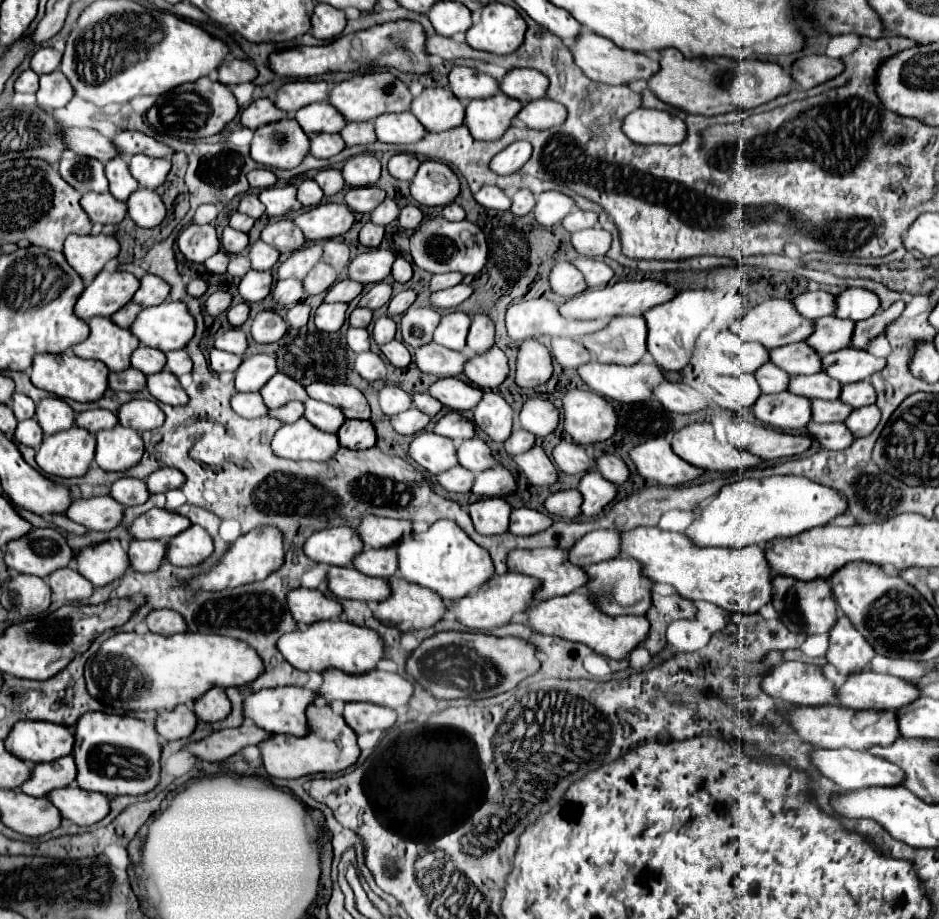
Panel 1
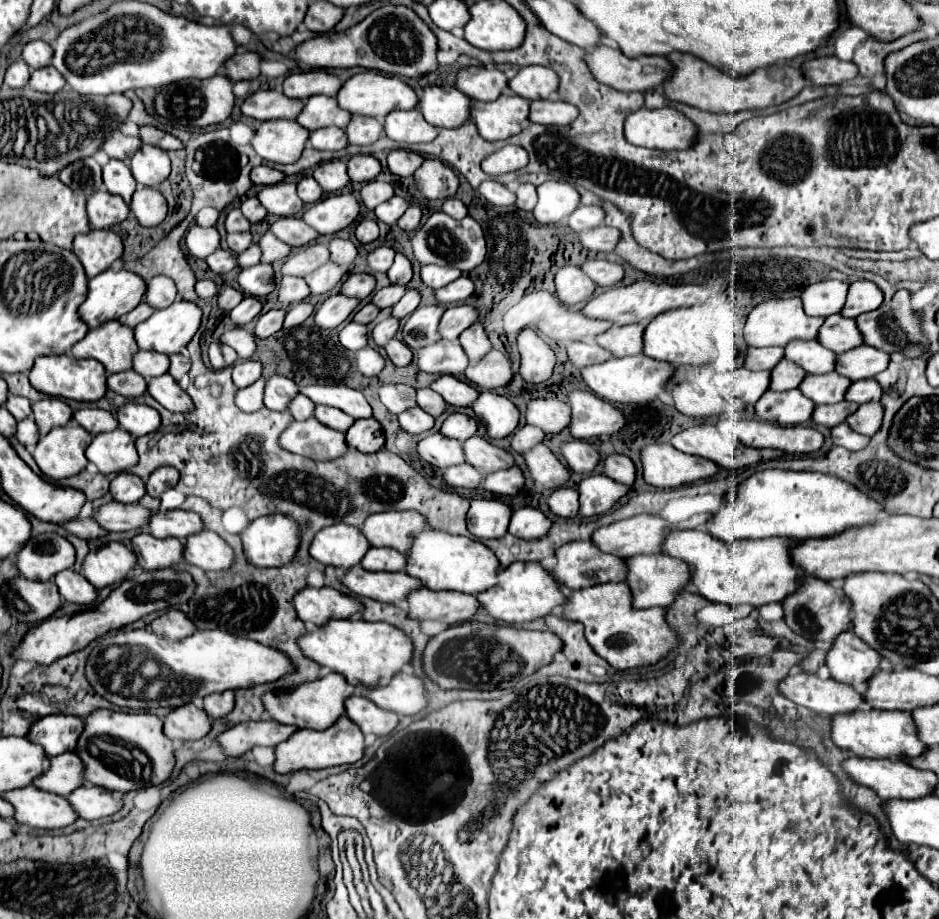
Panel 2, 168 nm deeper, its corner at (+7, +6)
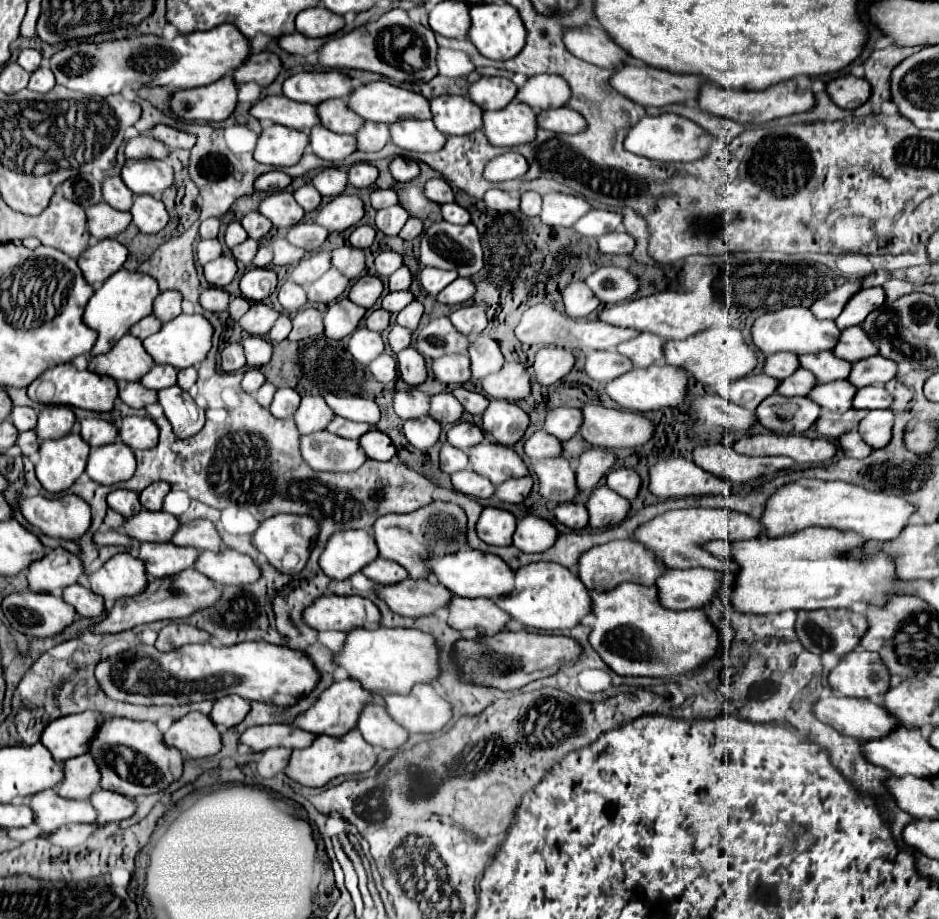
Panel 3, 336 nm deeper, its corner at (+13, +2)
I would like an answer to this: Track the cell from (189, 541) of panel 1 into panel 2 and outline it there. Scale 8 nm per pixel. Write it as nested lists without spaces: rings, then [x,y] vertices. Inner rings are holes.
[[[203,530],[185,540],[185,560],[201,570],[229,570],[235,562],[233,548],[215,532]]]

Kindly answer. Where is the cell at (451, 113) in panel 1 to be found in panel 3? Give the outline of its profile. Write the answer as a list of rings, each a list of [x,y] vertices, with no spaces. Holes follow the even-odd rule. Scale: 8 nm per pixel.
[[[437,96],[431,100],[431,112],[435,128],[445,136],[481,128],[481,110],[467,96]]]

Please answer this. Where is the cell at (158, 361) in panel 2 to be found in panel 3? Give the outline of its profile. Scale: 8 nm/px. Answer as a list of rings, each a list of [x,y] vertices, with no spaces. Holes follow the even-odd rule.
[[[153,364],[153,368],[141,378],[141,384],[151,390],[161,390],[173,386],[175,380],[177,380],[177,370],[173,370],[171,364]]]

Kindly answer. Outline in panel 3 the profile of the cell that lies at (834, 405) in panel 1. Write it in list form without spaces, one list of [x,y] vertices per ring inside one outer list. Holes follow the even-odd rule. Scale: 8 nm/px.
[[[851,408],[847,412],[836,415],[834,418],[832,416],[820,416],[817,418],[817,422],[815,422],[815,430],[817,430],[817,433],[823,434],[821,436],[829,436],[829,438],[839,438],[843,432],[848,432],[849,430],[856,429],[859,425],[859,422],[863,419],[862,413],[858,413],[857,410],[864,410],[864,409],[855,409]]]

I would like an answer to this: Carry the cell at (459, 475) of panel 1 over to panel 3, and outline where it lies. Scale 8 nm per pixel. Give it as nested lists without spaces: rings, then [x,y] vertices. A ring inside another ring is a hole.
[[[461,470],[461,472],[451,474],[451,484],[457,492],[463,492],[475,498],[491,498],[495,492],[495,486],[485,476],[473,470]]]

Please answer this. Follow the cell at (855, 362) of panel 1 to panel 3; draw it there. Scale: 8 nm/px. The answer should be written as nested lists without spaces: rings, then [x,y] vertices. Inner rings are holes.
[[[875,354],[863,360],[857,360],[851,366],[849,382],[857,388],[869,386],[869,384],[885,384],[897,374],[897,364],[893,360],[885,360],[883,356]]]

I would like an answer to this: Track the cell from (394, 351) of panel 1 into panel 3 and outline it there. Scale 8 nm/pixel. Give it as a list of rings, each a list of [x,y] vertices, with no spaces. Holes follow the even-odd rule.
[[[405,348],[403,352],[397,354],[397,368],[399,368],[401,378],[409,386],[417,386],[427,378],[425,358],[415,348]]]

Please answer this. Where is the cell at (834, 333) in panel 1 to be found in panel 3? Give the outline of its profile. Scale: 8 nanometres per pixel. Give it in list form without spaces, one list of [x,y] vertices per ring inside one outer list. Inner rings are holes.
[[[849,326],[841,330],[839,340],[833,348],[833,354],[847,362],[857,362],[861,358],[877,354],[877,346],[865,336],[861,326]]]

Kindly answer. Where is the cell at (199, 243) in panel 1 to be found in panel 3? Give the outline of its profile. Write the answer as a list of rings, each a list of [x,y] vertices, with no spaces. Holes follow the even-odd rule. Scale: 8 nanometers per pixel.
[[[199,240],[195,248],[199,264],[207,264],[209,260],[221,256],[221,244],[217,240]]]

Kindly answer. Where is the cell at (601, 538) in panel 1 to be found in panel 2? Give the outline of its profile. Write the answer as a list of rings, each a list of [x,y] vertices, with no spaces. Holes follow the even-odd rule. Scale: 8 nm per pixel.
[[[639,514],[639,516],[633,516],[633,518],[625,518],[625,520],[619,520],[615,524],[609,524],[605,528],[597,528],[593,532],[593,542],[603,550],[603,552],[609,552],[609,554],[615,554],[615,556],[621,556],[621,558],[627,558],[627,556],[637,556],[637,554],[663,554],[663,536],[667,536],[667,528],[693,528],[693,530],[705,530],[705,524],[711,520],[713,514],[695,514],[691,518],[687,518],[685,522],[679,522],[679,524],[673,524],[673,522],[667,522],[663,516],[659,514]]]

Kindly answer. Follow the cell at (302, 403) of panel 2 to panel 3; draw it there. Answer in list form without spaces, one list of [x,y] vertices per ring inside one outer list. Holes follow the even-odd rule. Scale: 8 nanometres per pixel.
[[[303,396],[297,412],[293,414],[293,420],[301,434],[309,434],[309,432],[325,430],[325,424],[333,416],[335,414],[329,412],[329,406],[321,396]]]

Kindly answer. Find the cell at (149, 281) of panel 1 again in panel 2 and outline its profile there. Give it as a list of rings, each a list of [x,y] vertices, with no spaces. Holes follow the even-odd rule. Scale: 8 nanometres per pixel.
[[[155,276],[147,284],[145,302],[153,308],[167,308],[177,300],[177,288],[167,276]]]

